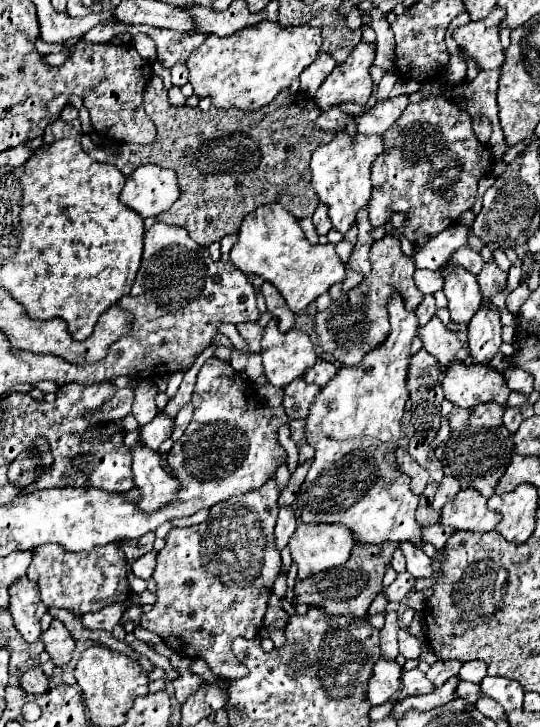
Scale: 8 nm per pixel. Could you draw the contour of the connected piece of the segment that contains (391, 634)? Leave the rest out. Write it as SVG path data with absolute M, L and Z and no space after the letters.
M394 611L384 613L384 615L386 615L386 625L380 631L380 647L382 647L382 657L392 661L392 659L398 657L398 639L396 639L396 633L400 629L400 623L398 623L398 615Z

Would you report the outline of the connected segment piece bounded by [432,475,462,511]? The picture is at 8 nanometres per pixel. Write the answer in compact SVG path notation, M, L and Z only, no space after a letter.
M444 475L442 481L440 481L440 487L438 487L436 495L434 495L432 507L434 507L436 511L440 511L448 501L452 501L452 497L456 497L456 493L458 493L460 489L462 489L462 487L460 487L460 483L456 481L456 477Z

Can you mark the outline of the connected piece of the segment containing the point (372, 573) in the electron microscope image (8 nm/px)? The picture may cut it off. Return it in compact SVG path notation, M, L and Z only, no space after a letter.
M380 543L380 545L354 545L350 559L336 567L328 569L324 573L318 573L314 577L308 577L304 581L298 581L294 587L296 601L308 603L312 607L322 607L324 611L332 615L356 615L366 617L370 603L376 599L376 595L382 591L382 579L386 573L386 567L392 561L392 555L396 551L396 543Z

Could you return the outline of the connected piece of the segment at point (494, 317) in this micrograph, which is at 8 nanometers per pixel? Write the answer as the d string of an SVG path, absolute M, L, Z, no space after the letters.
M496 307L480 309L468 325L468 349L474 363L488 365L492 357L500 351L500 313Z

